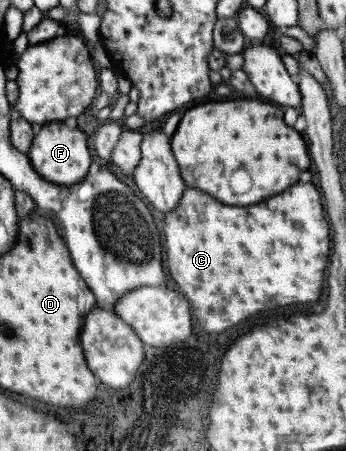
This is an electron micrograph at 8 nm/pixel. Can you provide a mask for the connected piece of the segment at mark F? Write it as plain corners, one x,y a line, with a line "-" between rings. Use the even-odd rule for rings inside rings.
59,121
42,124
35,129
33,140
28,148
28,159
32,169
47,182
58,185
82,184
91,154
87,149
86,135
80,129
67,128

